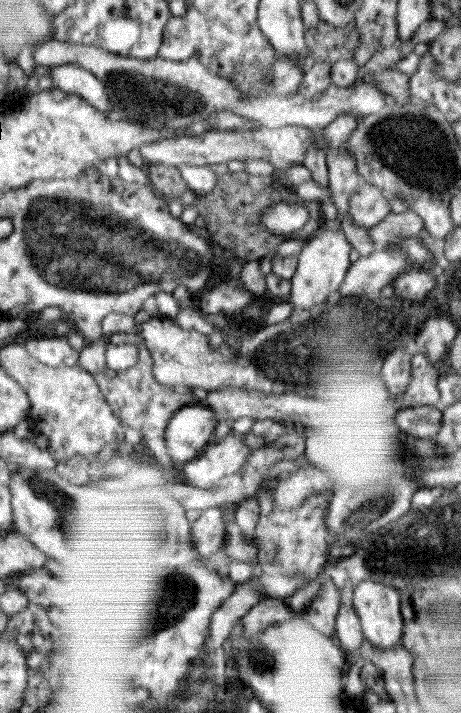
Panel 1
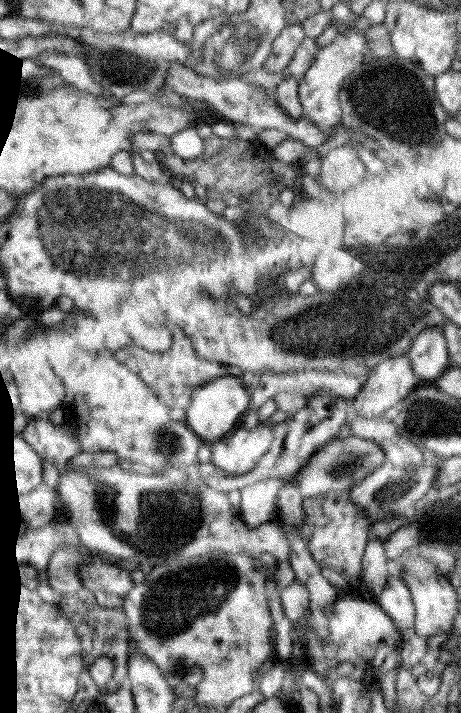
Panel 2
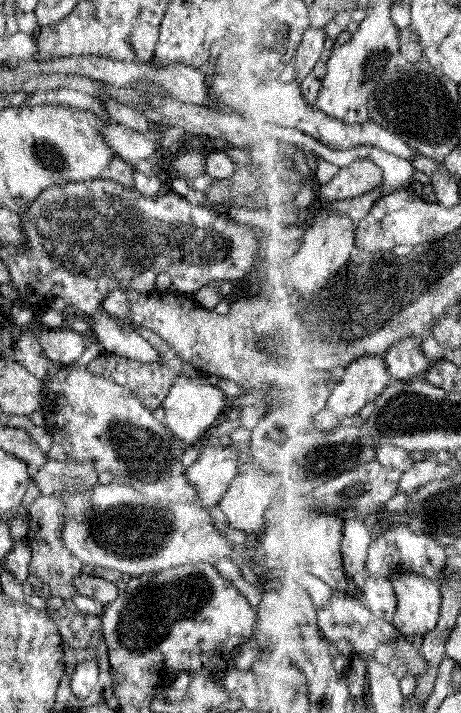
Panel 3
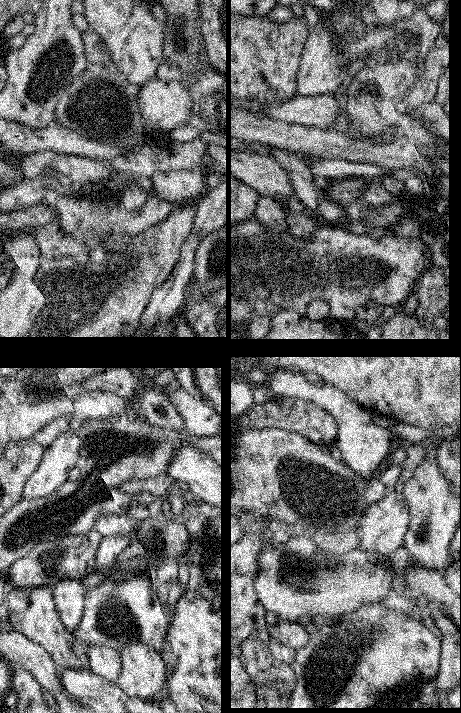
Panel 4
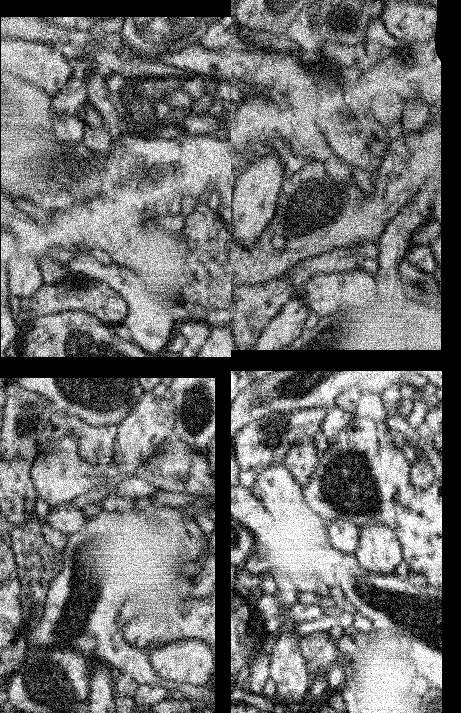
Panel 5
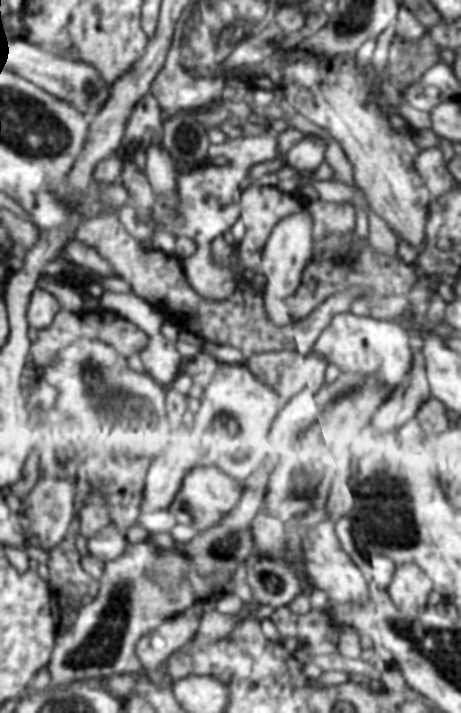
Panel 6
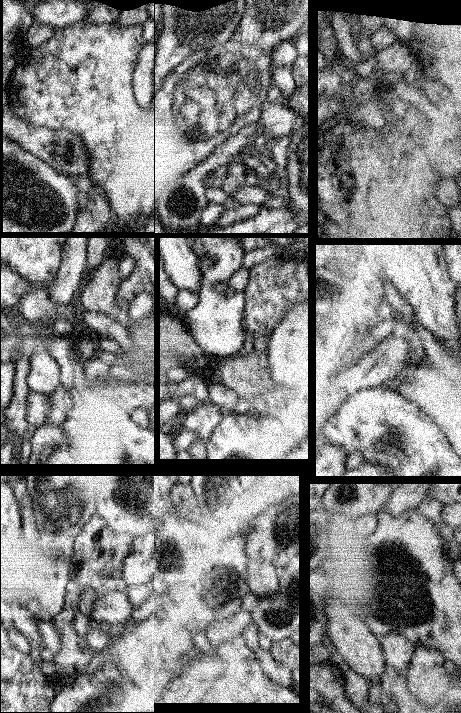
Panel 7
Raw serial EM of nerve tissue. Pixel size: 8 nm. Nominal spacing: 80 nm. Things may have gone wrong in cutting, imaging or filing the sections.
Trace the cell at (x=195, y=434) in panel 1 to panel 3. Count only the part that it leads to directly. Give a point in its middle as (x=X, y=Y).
(x=191, y=406)

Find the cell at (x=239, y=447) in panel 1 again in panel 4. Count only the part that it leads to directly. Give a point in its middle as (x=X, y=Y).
(x=383, y=530)

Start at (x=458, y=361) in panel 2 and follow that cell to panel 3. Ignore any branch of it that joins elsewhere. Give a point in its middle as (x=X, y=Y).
(x=448, y=329)

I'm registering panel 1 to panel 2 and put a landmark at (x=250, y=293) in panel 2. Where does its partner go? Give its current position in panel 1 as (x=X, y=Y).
(x=219, y=317)

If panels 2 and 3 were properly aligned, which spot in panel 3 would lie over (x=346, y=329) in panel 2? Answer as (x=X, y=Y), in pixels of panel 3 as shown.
(x=326, y=323)

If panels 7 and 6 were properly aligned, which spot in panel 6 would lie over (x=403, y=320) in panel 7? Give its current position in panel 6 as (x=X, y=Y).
(x=380, y=244)

